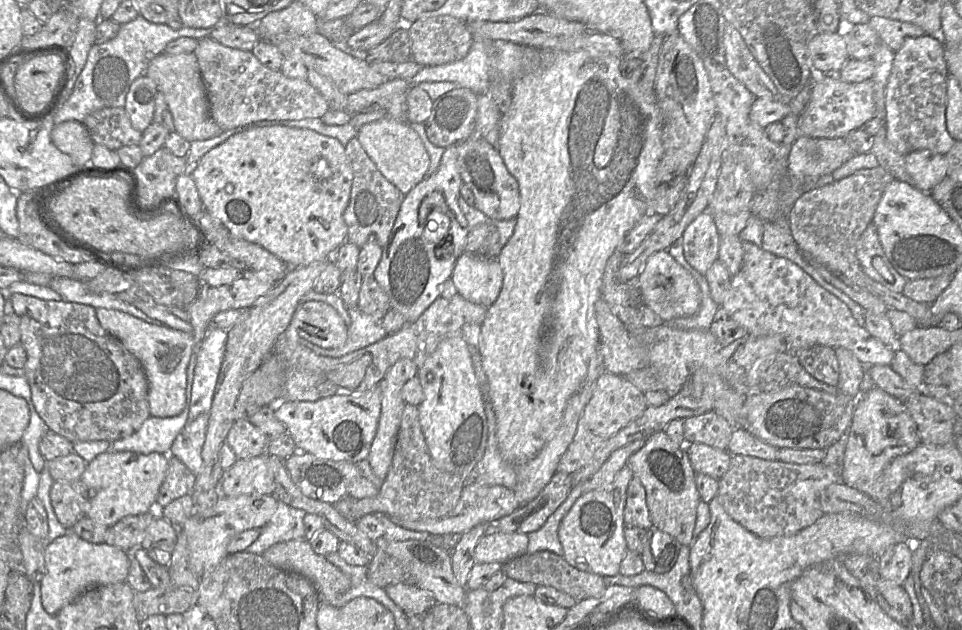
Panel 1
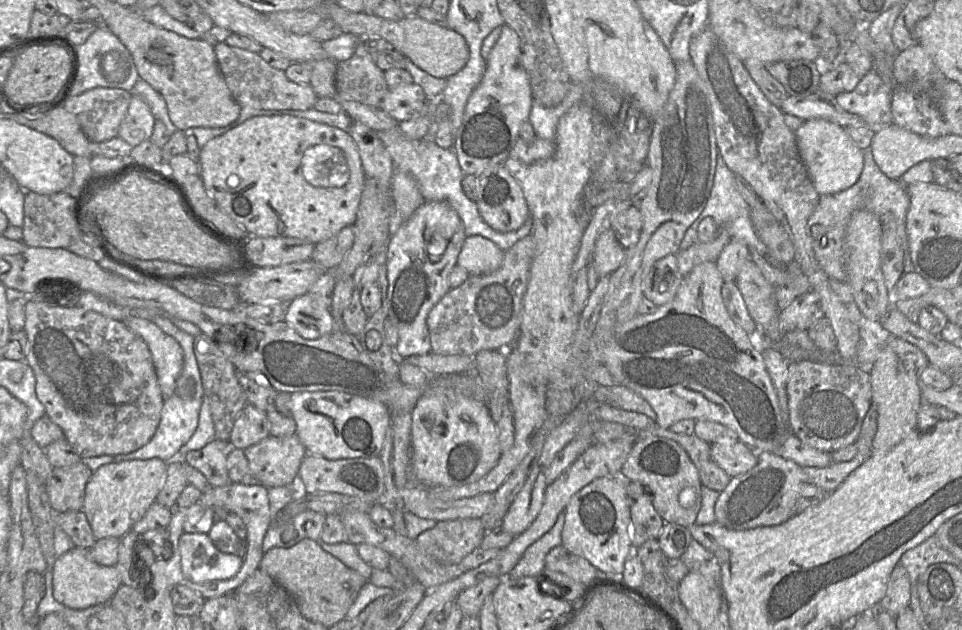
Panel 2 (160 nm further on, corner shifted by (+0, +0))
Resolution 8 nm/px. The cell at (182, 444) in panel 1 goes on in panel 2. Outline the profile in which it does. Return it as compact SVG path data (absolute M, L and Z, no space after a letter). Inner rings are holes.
M214 439L203 448L189 451L183 457L178 458L182 458L182 461L199 470L213 487L220 487L231 483L227 470L227 451L229 448L229 442Z

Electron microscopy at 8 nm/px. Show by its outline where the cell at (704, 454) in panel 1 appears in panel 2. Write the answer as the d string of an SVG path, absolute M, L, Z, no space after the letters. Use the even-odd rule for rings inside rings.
M711 443L711 457L731 478L751 470L758 462L758 455L744 443Z

